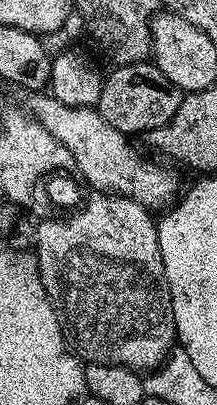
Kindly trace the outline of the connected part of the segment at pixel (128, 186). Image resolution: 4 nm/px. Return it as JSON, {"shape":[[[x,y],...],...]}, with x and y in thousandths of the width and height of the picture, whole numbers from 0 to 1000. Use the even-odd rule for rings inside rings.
{"shape":[[[240,235],[147,240],[161,242],[147,244],[143,259],[134,257],[143,286],[198,306],[244,333],[244,343],[263,343],[304,363],[318,383],[336,383],[359,435],[387,437],[424,457],[424,469],[461,477],[544,477],[553,486],[613,491],[700,521],[747,519],[811,494],[829,474],[825,437],[783,417],[793,410],[673,398],[604,360],[608,341],[539,323],[539,314],[521,314],[461,284],[452,267],[346,267]]]}

